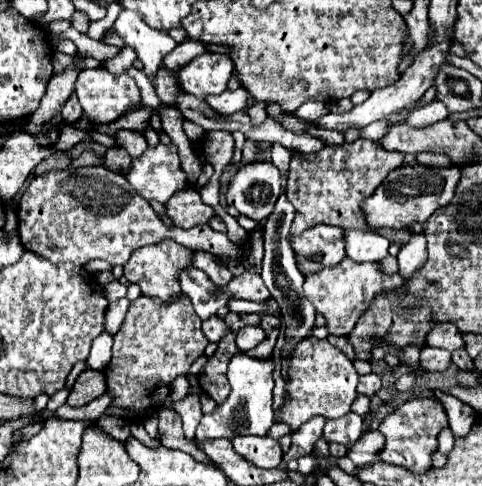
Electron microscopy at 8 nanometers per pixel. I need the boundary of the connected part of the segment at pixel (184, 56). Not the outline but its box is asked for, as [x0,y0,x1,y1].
[163,40,207,68]

